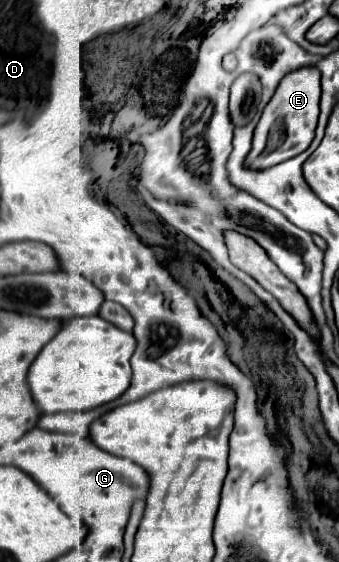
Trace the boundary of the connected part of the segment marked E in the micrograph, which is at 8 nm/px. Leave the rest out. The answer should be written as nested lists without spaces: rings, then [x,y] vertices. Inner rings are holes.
[[[305,66],[305,68],[299,68],[299,70],[291,72],[289,76],[285,76],[281,80],[281,84],[277,86],[277,92],[271,98],[271,102],[265,106],[263,116],[255,128],[253,148],[245,160],[245,168],[265,170],[265,168],[277,166],[279,162],[291,160],[291,158],[299,156],[301,152],[305,152],[315,136],[317,118],[319,118],[319,96],[321,96],[321,73],[315,66]],[[275,128],[281,130],[281,136],[273,138],[279,142],[277,144],[271,142],[271,146],[269,146],[269,140],[271,140],[271,134]]]

